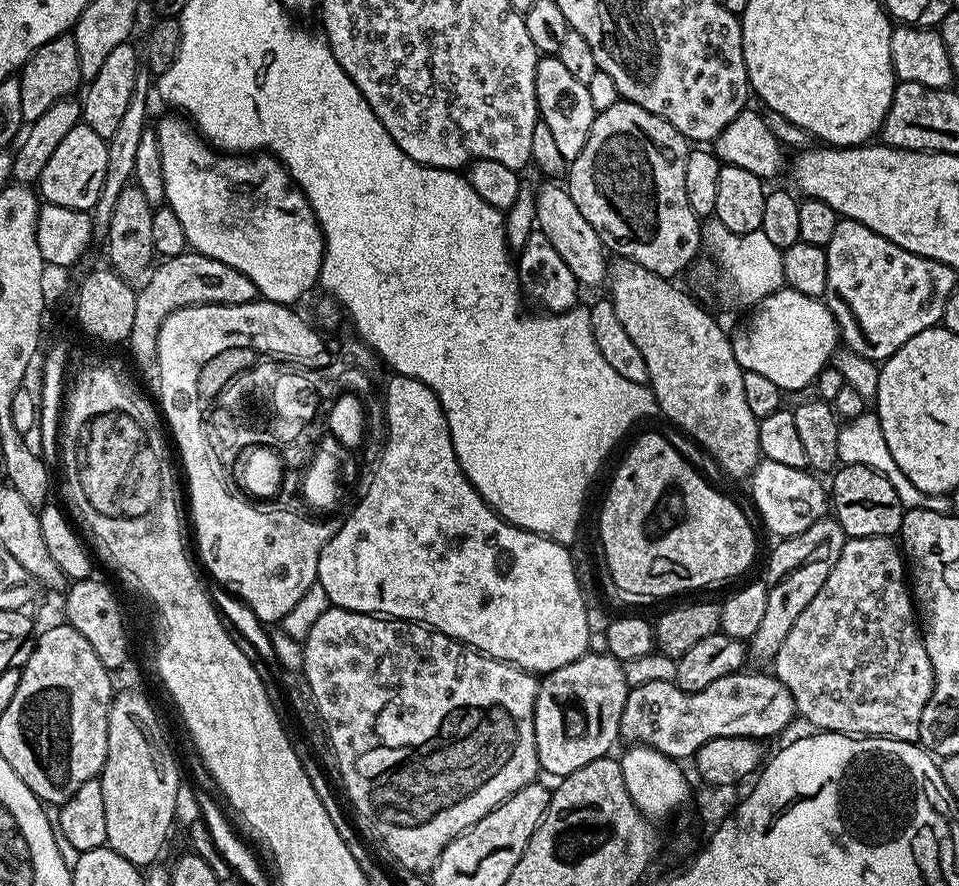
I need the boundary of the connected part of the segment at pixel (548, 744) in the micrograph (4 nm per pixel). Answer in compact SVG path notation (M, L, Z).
M587 652L574 663L545 673L535 698L535 750L543 773L569 776L588 762L607 755L619 739L629 685L623 663L607 652Z

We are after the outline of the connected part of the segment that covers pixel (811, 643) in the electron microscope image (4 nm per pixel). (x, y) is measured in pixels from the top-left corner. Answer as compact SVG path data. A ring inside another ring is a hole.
M854 536L845 539L838 562L834 562L834 570L830 570L830 578L822 582L822 590L814 594L810 606L806 606L806 610L798 614L798 622L790 626L790 634L786 634L786 642L782 642L782 650L778 650L774 661L774 674L782 682L782 686L790 690L797 713L801 717L805 716L813 724L813 729L842 732L849 736L885 736L891 740L919 741L922 712L926 710L926 702L930 702L930 694L934 690L934 670L930 666L930 654L926 654L918 612L914 607L914 596L906 579L906 561L895 539L886 536Z

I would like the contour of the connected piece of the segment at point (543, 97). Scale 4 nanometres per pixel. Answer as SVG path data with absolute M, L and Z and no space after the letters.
M544 54L537 62L537 110L539 119L550 126L554 143L566 162L574 161L582 154L586 138L590 138L590 129L596 120L594 102L587 84L578 82L566 66L562 66L559 55Z

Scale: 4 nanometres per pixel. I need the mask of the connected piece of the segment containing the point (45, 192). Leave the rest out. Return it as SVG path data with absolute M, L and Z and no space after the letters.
M78 123L62 143L54 150L50 162L46 162L46 170L42 170L38 181L38 192L47 203L54 206L66 206L70 210L88 212L98 202L98 194L102 194L102 182L106 182L106 150L107 140L102 139L90 126Z

